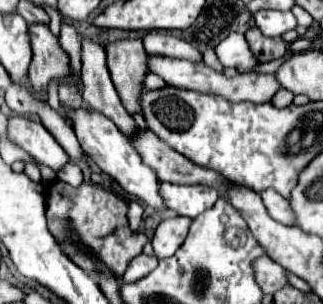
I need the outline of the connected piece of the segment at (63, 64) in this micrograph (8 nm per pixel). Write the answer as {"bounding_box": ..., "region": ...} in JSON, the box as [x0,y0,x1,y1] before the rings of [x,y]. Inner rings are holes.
{"bounding_box":[29,24,69,98],"region":[[[47,24],[29,26],[29,44],[31,44],[31,64],[29,80],[33,84],[33,94],[37,98],[47,96],[47,86],[53,78],[65,78],[69,74],[69,56],[59,46],[57,38],[49,32]]]}

